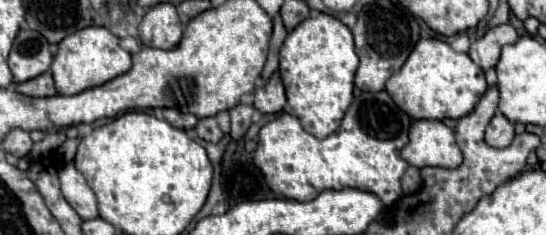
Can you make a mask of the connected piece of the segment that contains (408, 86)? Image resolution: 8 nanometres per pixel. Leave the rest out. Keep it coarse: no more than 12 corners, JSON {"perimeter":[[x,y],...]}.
{"perimeter":[[420,40],[386,82],[416,120],[458,120],[488,84],[468,54]]}

